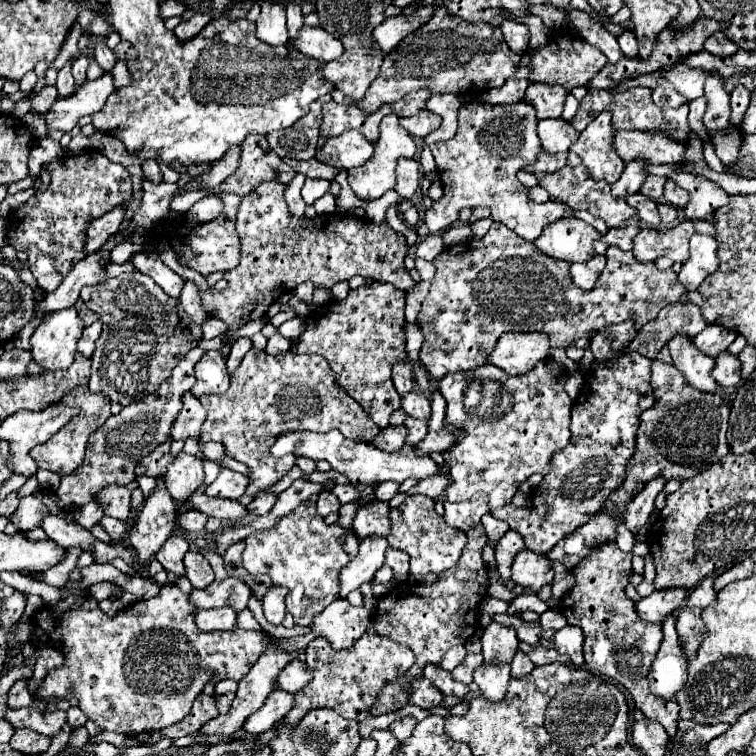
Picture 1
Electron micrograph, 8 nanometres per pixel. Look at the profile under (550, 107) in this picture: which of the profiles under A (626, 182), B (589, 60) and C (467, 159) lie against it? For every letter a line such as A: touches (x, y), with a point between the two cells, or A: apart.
A: apart
B: touches (551, 84)
C: touches (534, 107)

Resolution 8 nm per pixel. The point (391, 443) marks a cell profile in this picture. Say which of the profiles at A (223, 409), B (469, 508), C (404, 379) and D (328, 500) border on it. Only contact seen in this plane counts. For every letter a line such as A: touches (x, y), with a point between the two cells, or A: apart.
A: touches (375, 435)
B: apart
C: apart
D: apart

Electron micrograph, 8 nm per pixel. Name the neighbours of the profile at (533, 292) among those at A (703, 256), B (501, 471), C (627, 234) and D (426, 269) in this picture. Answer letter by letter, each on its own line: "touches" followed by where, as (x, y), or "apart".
A: touches (681, 283)
B: touches (460, 370)
C: touches (619, 248)
D: touches (435, 272)

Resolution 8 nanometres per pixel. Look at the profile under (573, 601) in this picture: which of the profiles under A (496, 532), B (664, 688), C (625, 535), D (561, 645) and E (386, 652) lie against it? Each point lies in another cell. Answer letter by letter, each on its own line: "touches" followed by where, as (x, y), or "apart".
A: apart
B: touches (650, 668)
C: touches (620, 549)
D: touches (583, 640)
E: apart

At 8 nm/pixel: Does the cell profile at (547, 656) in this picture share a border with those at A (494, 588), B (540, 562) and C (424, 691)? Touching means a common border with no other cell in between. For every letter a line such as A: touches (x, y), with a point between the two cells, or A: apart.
A: apart
B: apart
C: apart

